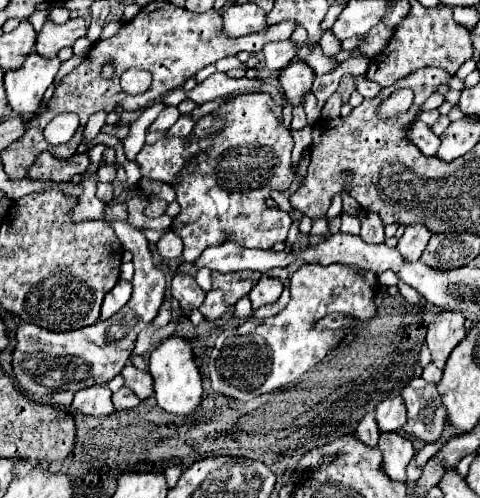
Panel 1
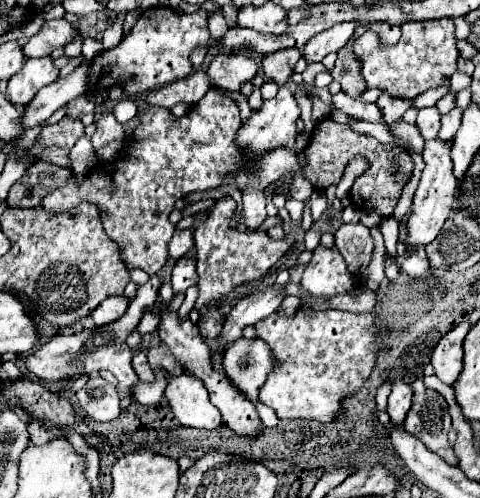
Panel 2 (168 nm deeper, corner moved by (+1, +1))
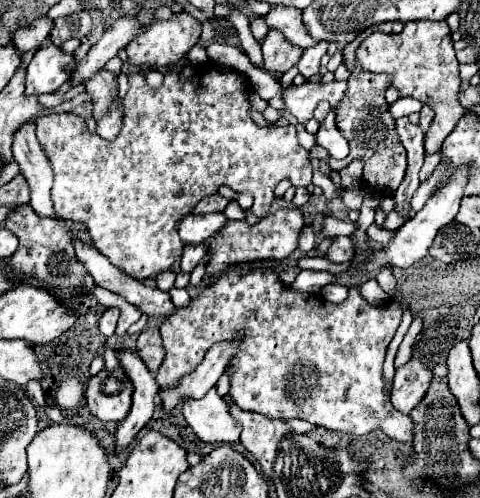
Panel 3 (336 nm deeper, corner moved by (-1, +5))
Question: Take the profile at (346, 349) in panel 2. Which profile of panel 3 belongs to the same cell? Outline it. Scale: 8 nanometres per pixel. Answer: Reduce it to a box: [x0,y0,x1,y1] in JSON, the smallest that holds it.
[156,269,414,443]

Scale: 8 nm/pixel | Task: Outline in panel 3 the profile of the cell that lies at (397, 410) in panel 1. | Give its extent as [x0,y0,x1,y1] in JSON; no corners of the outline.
[392,359,432,413]

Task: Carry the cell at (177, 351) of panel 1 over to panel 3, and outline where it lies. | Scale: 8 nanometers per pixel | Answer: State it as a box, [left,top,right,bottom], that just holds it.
[182,389,240,443]

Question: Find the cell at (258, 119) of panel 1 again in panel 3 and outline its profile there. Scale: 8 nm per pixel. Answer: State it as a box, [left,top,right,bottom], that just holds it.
[284,81,346,125]

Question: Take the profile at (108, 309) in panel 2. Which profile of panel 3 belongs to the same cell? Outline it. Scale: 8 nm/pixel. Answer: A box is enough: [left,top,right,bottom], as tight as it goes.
[100,307,120,337]

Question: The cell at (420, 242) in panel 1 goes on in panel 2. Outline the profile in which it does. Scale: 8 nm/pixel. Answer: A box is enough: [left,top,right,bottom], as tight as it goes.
[406,139,462,251]

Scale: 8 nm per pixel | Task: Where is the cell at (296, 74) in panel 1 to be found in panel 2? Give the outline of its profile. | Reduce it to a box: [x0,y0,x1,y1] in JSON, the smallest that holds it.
[262,49,302,87]

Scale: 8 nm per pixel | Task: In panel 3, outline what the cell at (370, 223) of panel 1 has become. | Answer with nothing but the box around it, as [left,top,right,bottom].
[358,279,388,305]

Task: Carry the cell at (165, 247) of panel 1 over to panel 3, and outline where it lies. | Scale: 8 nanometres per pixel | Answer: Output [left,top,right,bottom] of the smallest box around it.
[180,213,226,243]

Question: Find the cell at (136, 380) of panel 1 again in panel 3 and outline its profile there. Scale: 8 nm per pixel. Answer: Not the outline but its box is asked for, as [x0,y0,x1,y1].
[136,327,164,375]

